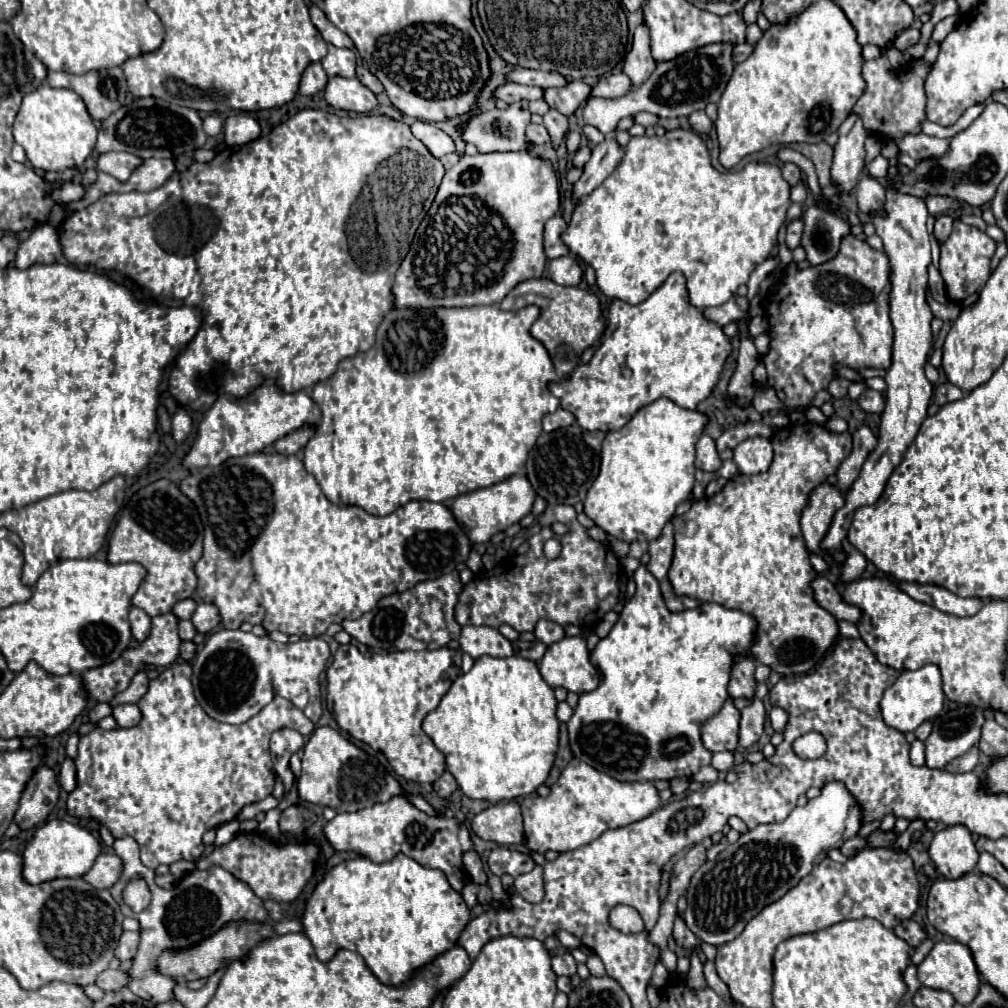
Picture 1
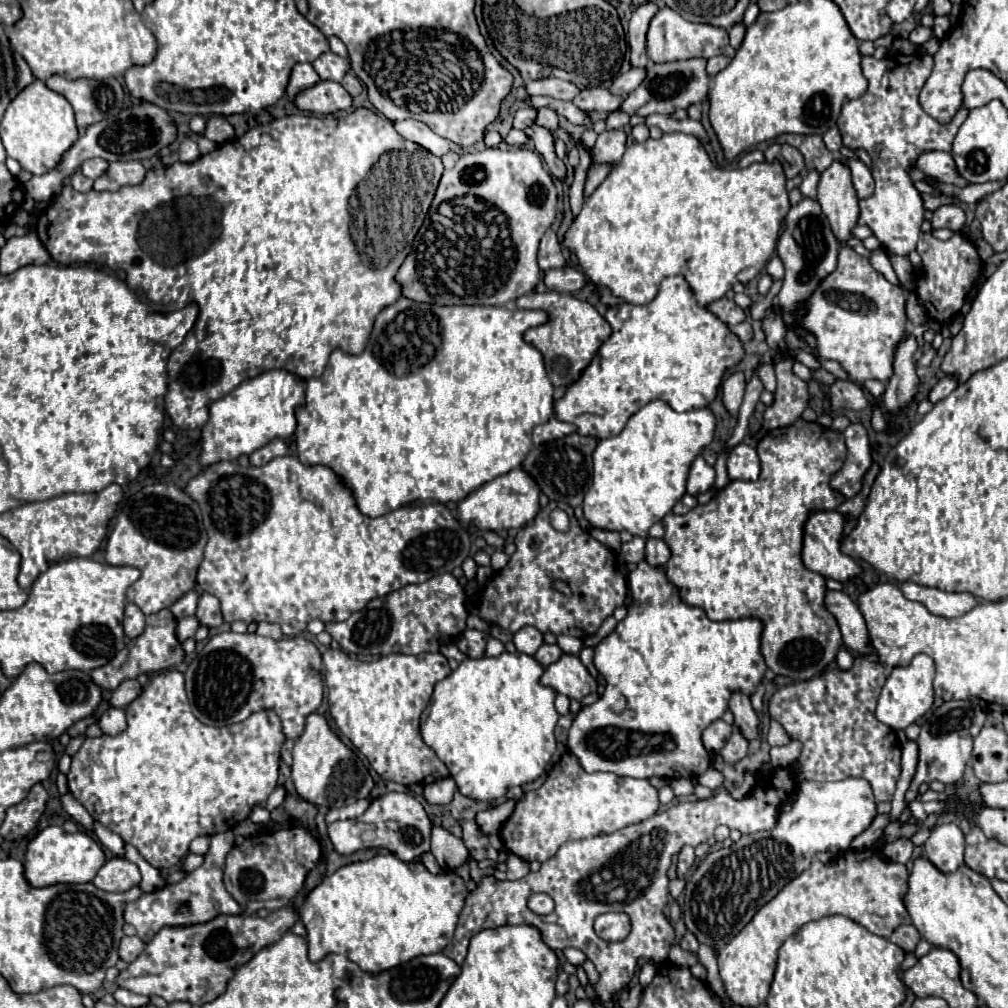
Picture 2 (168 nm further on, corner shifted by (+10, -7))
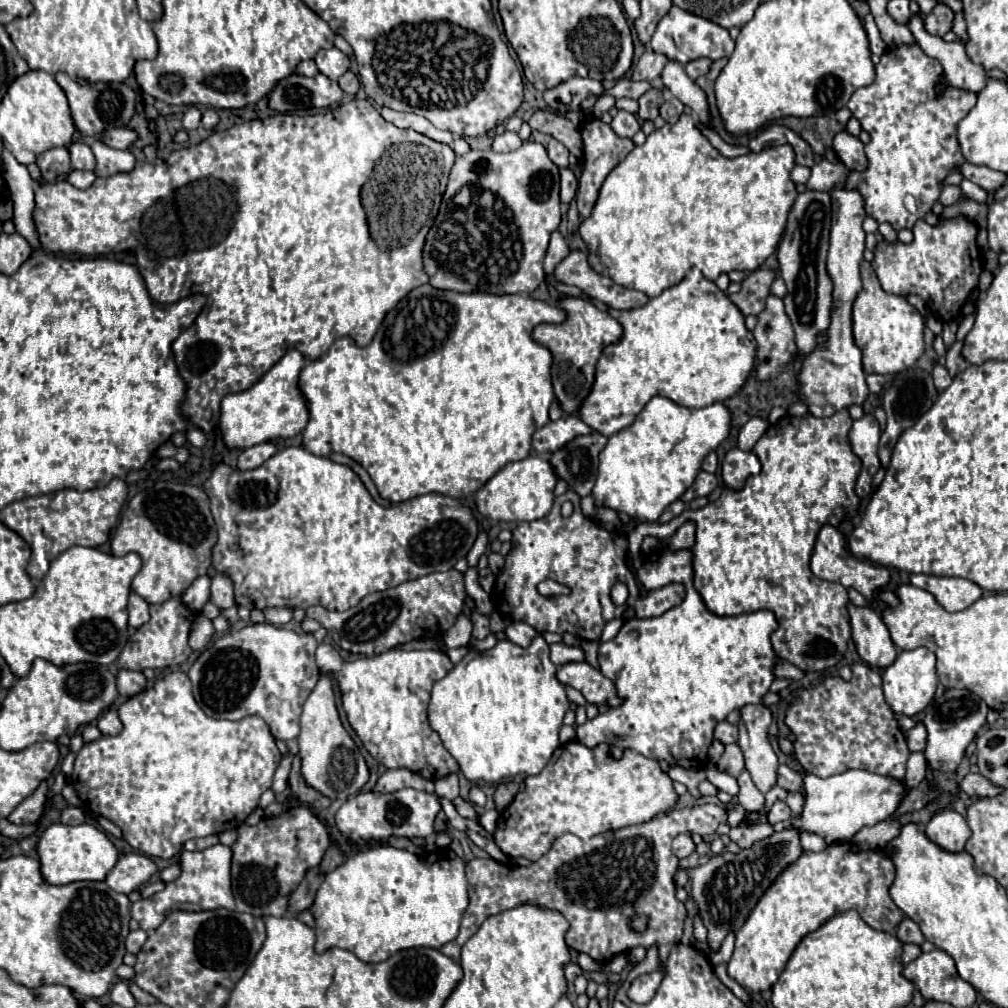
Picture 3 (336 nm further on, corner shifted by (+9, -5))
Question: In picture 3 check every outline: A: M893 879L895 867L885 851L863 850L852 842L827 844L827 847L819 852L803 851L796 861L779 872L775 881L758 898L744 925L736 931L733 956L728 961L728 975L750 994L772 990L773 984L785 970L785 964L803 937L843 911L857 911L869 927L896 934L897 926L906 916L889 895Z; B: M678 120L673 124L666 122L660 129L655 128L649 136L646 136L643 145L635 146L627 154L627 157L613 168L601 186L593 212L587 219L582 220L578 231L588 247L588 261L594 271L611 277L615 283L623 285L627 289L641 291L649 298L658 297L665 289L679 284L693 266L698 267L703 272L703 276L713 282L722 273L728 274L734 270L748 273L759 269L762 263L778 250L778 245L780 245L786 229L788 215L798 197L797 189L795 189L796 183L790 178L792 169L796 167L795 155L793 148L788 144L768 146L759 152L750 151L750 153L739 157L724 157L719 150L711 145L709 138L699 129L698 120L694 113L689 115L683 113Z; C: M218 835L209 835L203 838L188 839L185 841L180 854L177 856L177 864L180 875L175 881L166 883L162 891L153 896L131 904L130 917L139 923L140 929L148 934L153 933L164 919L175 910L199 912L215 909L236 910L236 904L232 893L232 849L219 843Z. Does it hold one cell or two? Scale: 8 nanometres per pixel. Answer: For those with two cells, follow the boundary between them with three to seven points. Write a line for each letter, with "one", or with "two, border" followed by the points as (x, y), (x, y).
A: one
B: one
C: two, border (218, 844), (212, 844), (199, 850), (184, 850)

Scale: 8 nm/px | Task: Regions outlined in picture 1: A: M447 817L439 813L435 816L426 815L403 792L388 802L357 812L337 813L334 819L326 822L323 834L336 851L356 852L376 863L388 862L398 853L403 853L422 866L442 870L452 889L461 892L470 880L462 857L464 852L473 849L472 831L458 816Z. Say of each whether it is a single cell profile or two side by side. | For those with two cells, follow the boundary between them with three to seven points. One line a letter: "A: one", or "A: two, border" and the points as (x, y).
A: one

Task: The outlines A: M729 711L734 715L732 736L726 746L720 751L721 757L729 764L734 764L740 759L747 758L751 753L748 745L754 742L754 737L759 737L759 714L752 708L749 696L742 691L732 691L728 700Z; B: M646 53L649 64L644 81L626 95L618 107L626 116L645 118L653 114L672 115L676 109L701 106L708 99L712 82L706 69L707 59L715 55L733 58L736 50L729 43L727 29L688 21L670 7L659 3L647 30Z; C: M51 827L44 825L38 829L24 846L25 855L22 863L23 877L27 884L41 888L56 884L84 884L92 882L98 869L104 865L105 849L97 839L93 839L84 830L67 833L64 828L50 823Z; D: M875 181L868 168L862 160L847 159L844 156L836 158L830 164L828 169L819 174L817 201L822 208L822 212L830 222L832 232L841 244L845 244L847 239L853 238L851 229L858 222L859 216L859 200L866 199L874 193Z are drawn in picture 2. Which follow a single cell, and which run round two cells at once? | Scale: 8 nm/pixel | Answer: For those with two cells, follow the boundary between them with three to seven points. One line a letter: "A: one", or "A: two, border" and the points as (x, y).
A: two, border (733, 726), (737, 726), (741, 734), (750, 742)
B: two, border (706, 60), (703, 57), (697, 56), (667, 62), (649, 62)
C: one
D: two, border (838, 158), (849, 169), (851, 183), (859, 199)

